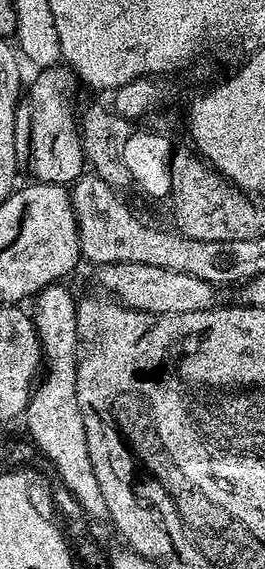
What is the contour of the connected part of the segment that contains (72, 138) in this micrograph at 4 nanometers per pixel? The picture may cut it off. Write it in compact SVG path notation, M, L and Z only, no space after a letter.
M62 63L52 65L49 69L42 69L36 74L33 86L28 86L27 100L31 107L31 155L28 164L33 165L33 173L38 182L46 185L72 186L78 177L86 172L87 162L83 143L79 132L79 113L73 110L73 96L77 93L79 78L68 65Z

